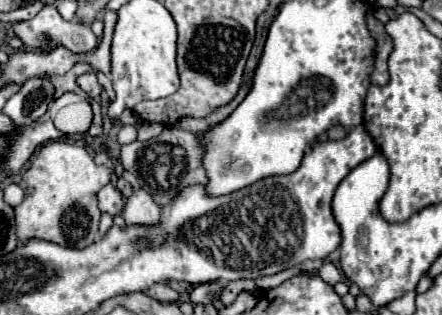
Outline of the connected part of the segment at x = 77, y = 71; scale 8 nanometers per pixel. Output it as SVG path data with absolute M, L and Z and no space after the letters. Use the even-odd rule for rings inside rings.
M77 63L71 71L67 71L63 77L55 77L51 75L51 83L55 85L55 93L61 95L61 93L67 93L67 91L73 91L73 93L81 93L81 89L75 85L75 79L79 75L83 75L85 71L91 71L91 65L87 63Z

